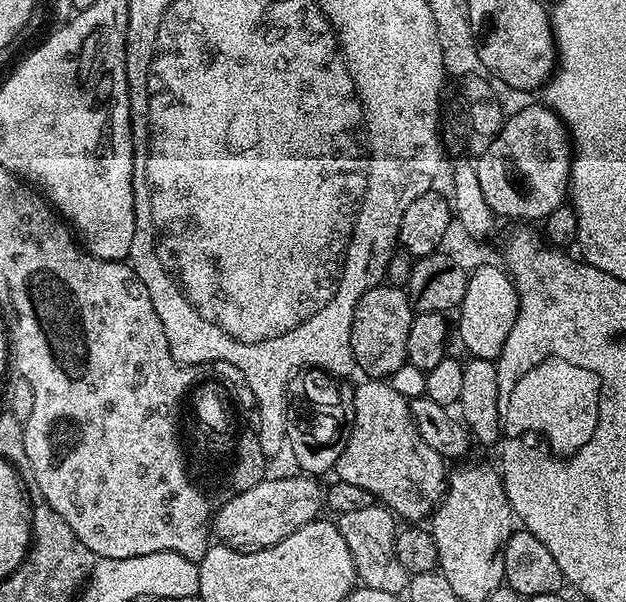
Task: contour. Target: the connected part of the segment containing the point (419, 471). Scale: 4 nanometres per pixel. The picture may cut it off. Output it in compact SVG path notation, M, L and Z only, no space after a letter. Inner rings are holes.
M364 378L361 381L360 389L356 392L352 433L349 434L346 446L338 458L334 469L335 475L350 482L350 486L362 486L362 490L369 492L401 521L427 521L436 505L443 500L446 491L450 472L447 467L444 469L445 457L440 456L438 450L434 450L434 446L429 446L422 438L412 417L410 401L402 394L398 394L398 390L394 390L387 379Z

